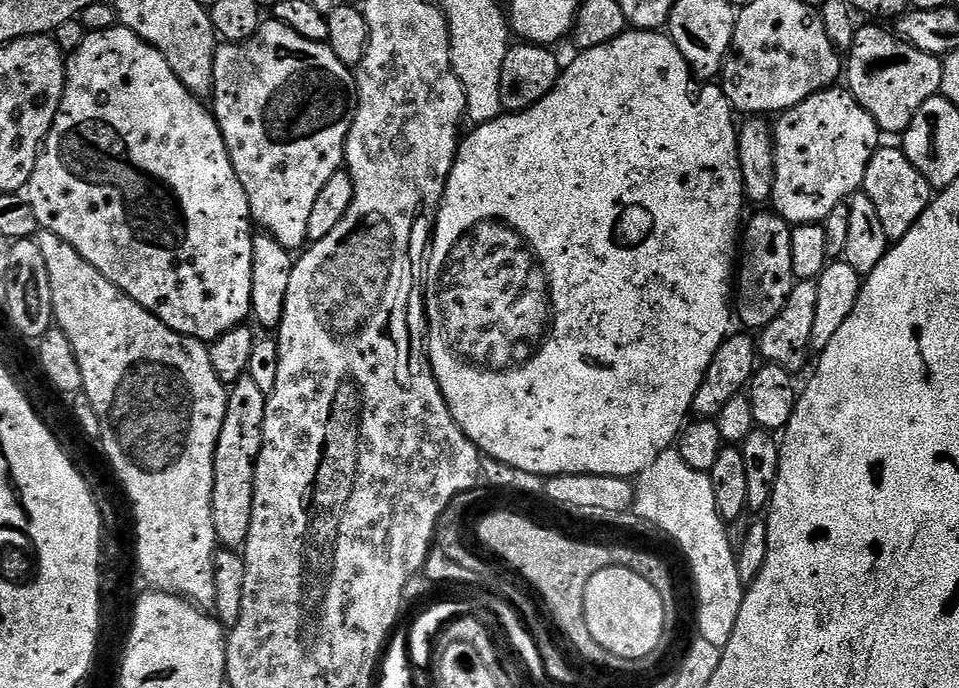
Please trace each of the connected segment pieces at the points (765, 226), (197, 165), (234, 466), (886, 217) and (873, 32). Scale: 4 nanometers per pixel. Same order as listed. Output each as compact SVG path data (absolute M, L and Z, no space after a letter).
M760 210L757 216L749 215L742 228L742 243L738 248L738 287L734 292L734 312L748 328L762 330L786 306L792 287L797 282L792 257L793 225L781 218L775 210Z
M117 26L115 28L101 28L99 30L89 31L75 52L71 53L67 65L68 81L64 87L64 97L60 103L60 112L54 118L52 129L42 149L43 158L36 163L36 169L26 189L26 195L28 195L26 196L27 203L32 205L34 214L37 215L39 227L43 231L58 234L58 238L62 238L70 246L74 246L74 250L78 250L78 254L82 254L82 258L86 258L86 262L90 262L90 266L94 266L94 270L101 272L115 288L122 289L131 300L138 302L146 310L150 310L162 323L170 326L170 330L174 330L178 334L193 336L195 340L213 342L219 339L220 336L223 336L225 332L229 332L233 328L241 327L246 321L244 319L249 319L252 316L252 241L254 239L254 231L252 232L252 228L254 229L254 221L252 219L252 211L250 210L250 202L246 198L246 190L242 186L242 182L238 182L238 174L232 165L228 147L224 141L223 134L220 132L220 124L216 121L215 115L205 105L204 109L192 97L191 90L176 77L176 72L172 69L175 68L173 61L166 59L157 48L150 46L141 36L134 34L129 28Z
M249 378L237 380L228 393L228 409L222 434L216 443L216 489L212 495L214 508L221 517L228 516L232 524L252 514L252 481L256 478L255 459L264 444L264 411L266 396Z
M881 146L877 148L876 153L870 158L870 166L864 175L863 195L874 202L874 210L878 210L878 218L882 222L882 230L887 234L889 241L900 240L911 228L918 222L918 218L928 209L928 205L934 199L934 189L928 180L920 173L914 165L908 161L908 156L899 147L887 148Z
M857 27L854 42L846 52L847 91L876 119L881 133L902 134L914 122L914 114L943 86L941 57L907 44L895 31Z

